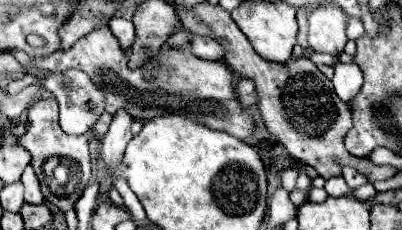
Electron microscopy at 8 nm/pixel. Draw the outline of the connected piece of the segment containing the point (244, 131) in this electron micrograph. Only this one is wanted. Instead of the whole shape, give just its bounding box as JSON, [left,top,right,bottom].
[32,25,254,141]

